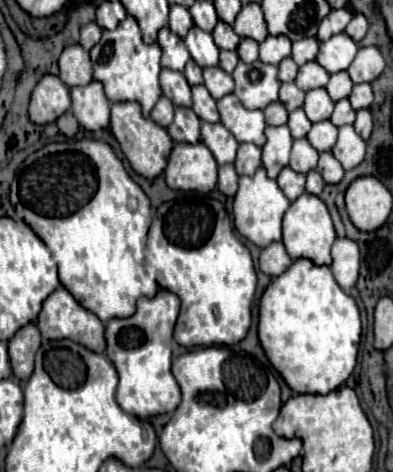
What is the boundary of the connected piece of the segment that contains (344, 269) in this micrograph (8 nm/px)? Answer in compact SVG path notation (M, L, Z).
M337 239L331 247L331 271L343 291L349 291L359 279L359 247L351 239Z

